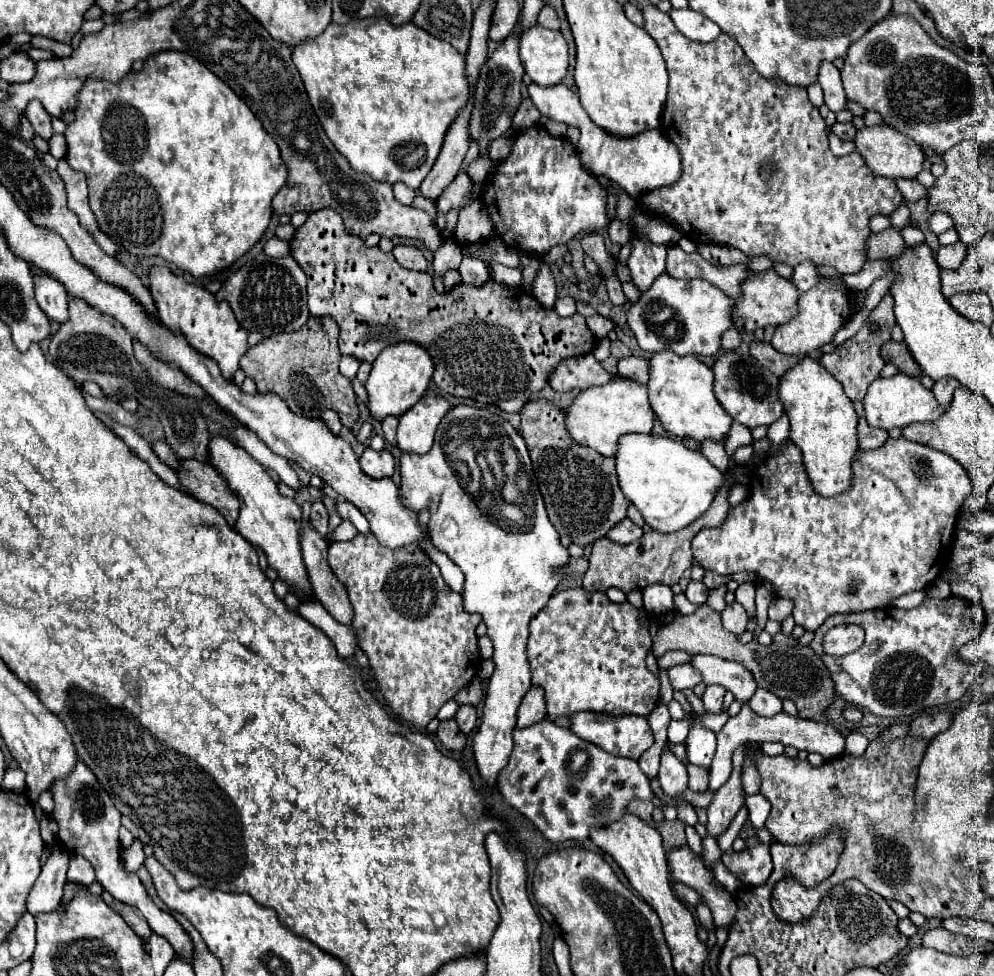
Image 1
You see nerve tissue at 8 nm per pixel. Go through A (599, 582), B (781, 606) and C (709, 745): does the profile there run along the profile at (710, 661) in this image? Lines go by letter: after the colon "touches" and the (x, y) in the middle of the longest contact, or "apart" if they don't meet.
A: apart
B: apart
C: apart

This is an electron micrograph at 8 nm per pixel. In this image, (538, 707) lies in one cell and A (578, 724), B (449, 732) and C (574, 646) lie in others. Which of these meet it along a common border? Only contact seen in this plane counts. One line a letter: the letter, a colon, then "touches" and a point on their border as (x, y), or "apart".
A: apart
B: apart
C: touches (544, 697)

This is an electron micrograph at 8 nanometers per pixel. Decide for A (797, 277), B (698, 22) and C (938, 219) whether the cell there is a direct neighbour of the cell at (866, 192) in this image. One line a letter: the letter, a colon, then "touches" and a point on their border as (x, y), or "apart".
A: touches (804, 262)
B: touches (687, 37)
C: apart

